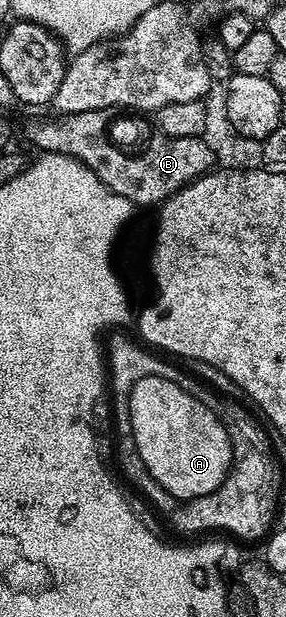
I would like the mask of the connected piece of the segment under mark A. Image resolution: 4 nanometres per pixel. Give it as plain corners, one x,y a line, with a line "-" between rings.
140,377
130,390
131,436
148,473
179,501
204,497
226,480
234,461
226,426
193,390
164,377

